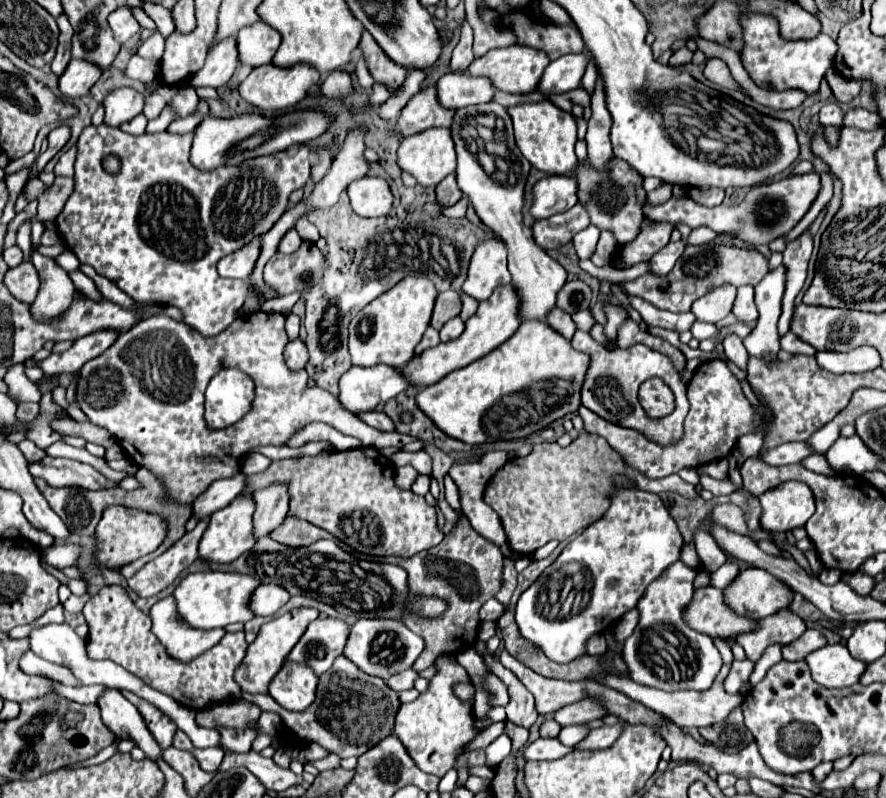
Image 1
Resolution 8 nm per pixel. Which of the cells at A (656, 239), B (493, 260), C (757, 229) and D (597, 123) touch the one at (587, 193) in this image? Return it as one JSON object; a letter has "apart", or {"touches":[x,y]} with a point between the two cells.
{"A":{"touches":[635,234]},"B":"apart","C":{"touches":[642,209]},"D":{"touches":[598,167]}}

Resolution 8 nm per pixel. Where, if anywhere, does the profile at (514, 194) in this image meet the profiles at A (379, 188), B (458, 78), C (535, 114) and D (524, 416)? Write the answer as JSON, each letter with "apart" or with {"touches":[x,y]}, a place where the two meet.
{"A":"apart","B":{"touches":[473,104]},"C":{"touches":[513,126]},"D":{"touches":[534,320]}}

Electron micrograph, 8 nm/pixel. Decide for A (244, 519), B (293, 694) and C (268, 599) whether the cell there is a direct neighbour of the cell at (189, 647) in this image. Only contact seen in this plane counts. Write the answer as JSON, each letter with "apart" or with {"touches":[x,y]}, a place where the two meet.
{"A":"apart","B":"apart","C":"apart"}

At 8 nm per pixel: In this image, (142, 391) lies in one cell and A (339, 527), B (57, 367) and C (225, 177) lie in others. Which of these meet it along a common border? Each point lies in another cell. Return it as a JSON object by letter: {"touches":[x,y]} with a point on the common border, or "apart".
{"A":{"touches":[372,447]},"B":{"touches":[100,353]},"C":{"touches":[205,334]}}

